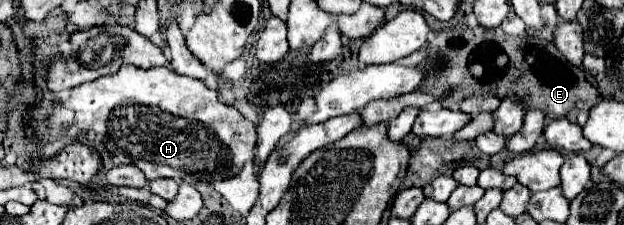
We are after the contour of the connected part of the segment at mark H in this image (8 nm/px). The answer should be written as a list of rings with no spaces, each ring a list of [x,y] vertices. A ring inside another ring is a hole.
[[[120,65],[120,69],[112,75],[98,77],[90,83],[82,83],[72,89],[66,101],[58,101],[60,105],[74,111],[72,125],[78,127],[80,133],[94,131],[104,133],[108,137],[108,151],[124,153],[124,157],[132,159],[148,179],[156,177],[172,177],[172,179],[194,179],[194,181],[214,181],[236,175],[246,161],[254,159],[256,147],[256,127],[244,115],[240,115],[234,107],[218,101],[218,93],[208,89],[202,81],[178,75],[168,67],[154,69],[136,69],[134,65]]]

